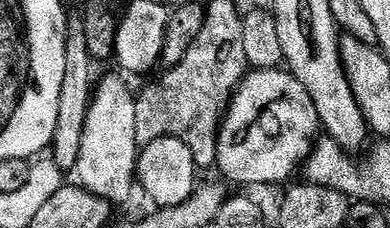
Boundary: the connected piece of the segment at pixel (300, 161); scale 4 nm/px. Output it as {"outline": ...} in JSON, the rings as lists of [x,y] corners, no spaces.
{"outline":[[[286,69],[251,70],[239,85],[223,124],[219,127],[219,161],[220,170],[231,182],[239,186],[271,186],[274,182],[286,183],[295,169],[302,167],[314,150],[320,137],[321,127],[317,108],[313,108],[313,100],[309,100],[309,92],[301,88],[301,84]]]}

